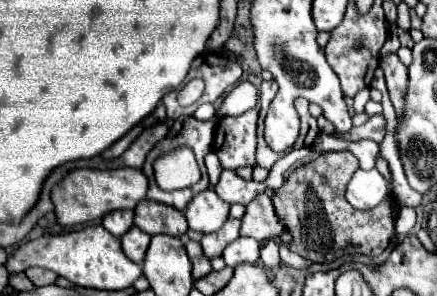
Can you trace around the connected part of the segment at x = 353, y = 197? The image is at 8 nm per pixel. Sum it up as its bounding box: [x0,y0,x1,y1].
[345,169,389,211]

